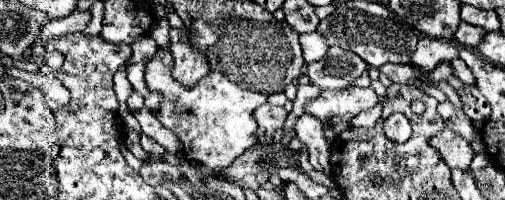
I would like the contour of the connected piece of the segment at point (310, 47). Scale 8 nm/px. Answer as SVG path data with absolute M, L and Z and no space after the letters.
M312 31L308 35L300 35L300 45L302 45L302 51L304 51L306 63L322 59L326 55L326 51L328 51L326 39L322 35L318 35L316 31Z

